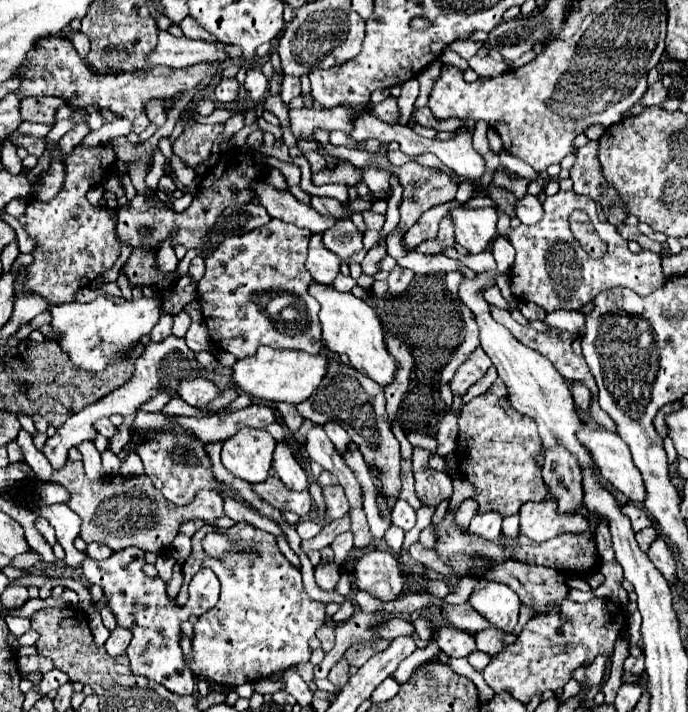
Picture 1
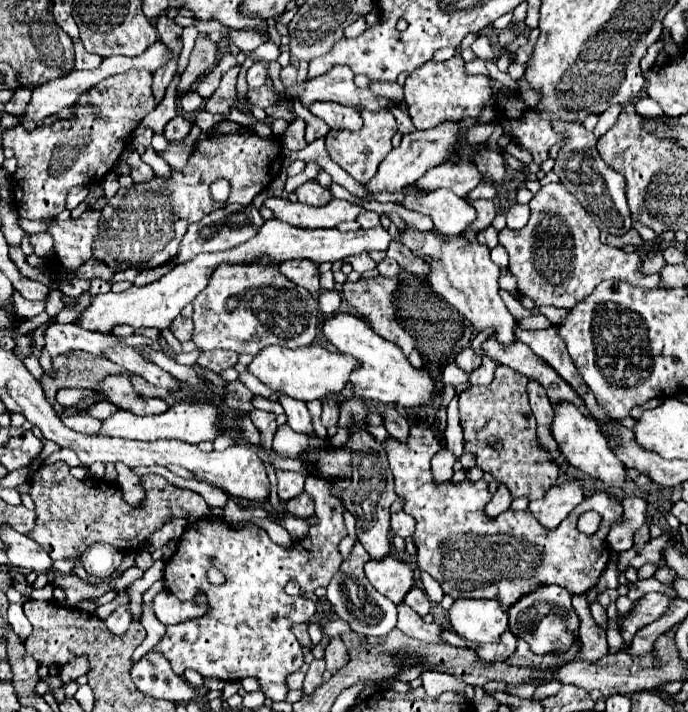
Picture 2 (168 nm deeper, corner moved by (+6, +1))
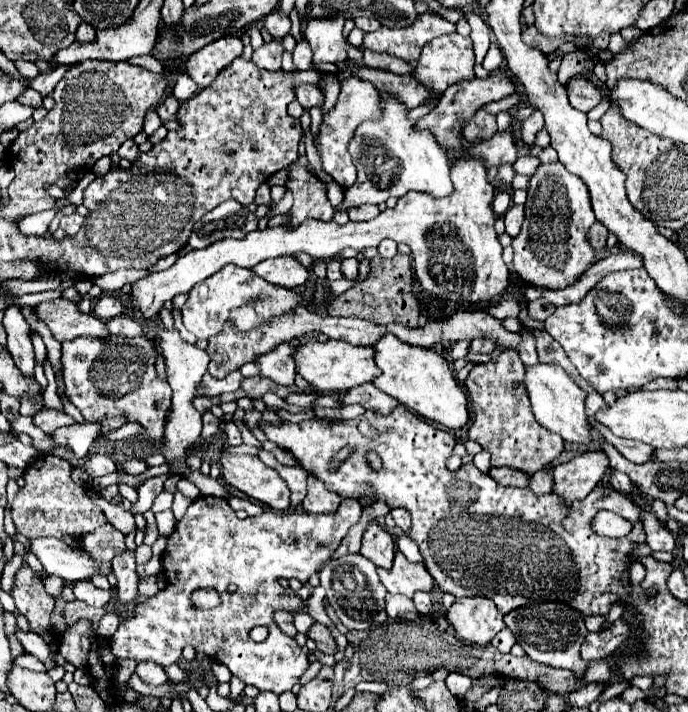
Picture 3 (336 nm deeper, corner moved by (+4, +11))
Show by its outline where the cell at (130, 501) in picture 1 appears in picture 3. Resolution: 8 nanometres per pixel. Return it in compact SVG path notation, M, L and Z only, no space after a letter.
M44 453L44 455L38 455L26 469L24 473L24 481L26 485L18 491L14 503L12 503L12 519L14 519L14 525L16 525L16 531L26 535L28 539L36 539L36 537L58 537L58 539L64 539L66 535L70 537L84 537L86 533L102 527L108 523L106 515L98 509L98 505L94 503L94 499L90 497L90 493L72 481L72 465L62 459L62 457L56 457L52 453Z

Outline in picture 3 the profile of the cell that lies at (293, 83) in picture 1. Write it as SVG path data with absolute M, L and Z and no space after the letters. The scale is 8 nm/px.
M302 39L298 41L296 49L294 49L294 65L302 71L302 69L310 69L312 67L312 51L310 51L310 45Z

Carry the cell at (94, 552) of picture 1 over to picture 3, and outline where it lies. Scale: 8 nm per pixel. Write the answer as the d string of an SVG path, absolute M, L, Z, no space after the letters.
M102 525L94 533L88 533L82 539L82 545L94 561L112 561L118 553L122 553L122 549L126 549L124 535L112 525Z

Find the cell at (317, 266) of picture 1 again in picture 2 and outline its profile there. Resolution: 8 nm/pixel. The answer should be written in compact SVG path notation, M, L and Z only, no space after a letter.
M288 261L288 263L280 263L278 265L278 271L290 279L292 283L308 289L312 295L320 291L320 285L318 285L318 267L312 267L312 263L304 263L304 261Z

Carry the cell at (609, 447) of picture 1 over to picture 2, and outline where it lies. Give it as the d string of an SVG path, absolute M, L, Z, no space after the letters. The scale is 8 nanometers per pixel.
M560 401L554 405L554 419L550 423L550 435L558 443L560 453L564 459L572 465L582 469L594 479L600 479L608 485L622 485L624 483L624 465L618 461L618 457L612 453L612 449L606 443L606 437L600 433L600 427L594 419L580 413L580 409L568 401Z

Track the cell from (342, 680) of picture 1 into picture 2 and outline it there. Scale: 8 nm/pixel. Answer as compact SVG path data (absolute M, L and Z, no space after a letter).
M340 637L328 641L326 651L324 651L324 661L326 661L326 669L330 673L336 673L338 669L342 669L348 663L348 649Z

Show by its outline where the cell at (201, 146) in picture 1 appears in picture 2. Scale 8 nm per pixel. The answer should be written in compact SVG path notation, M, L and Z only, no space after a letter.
M176 115L174 119L170 119L170 121L166 123L166 127L164 127L164 137L166 137L168 141L182 141L182 139L190 133L190 127L192 127L192 123L190 123L186 117Z

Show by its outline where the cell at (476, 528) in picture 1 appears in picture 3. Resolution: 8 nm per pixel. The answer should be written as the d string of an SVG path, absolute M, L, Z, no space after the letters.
M492 467L490 477L506 487L528 487L528 475L510 467Z

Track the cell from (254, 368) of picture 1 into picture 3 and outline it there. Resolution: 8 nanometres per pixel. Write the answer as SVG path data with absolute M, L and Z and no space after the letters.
M316 339L300 345L294 349L294 363L296 373L304 377L308 383L312 383L322 393L332 391L346 391L350 387L358 387L366 381L372 381L380 375L380 369L374 363L374 349L362 347L362 345L350 345L346 341L332 341L320 343Z

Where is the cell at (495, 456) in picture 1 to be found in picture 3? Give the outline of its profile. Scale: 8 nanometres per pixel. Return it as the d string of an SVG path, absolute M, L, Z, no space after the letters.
M502 351L496 359L470 369L468 379L464 381L474 413L468 437L490 451L492 467L514 467L526 475L534 475L536 471L546 469L564 451L564 441L536 421L526 387L522 385L524 373L524 365L516 351Z

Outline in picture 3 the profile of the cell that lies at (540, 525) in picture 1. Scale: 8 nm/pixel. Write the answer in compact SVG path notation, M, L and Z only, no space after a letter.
M596 449L582 453L572 461L556 465L552 469L554 477L552 493L556 493L564 505L582 501L600 483L606 469L608 469L608 457L604 451Z

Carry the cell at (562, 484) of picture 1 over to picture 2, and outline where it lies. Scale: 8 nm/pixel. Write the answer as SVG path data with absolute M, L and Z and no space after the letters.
M528 379L528 399L530 399L532 413L538 421L538 435L542 447L546 447L560 461L560 451L556 443L552 443L552 437L548 437L548 423L552 423L552 405L544 387L536 379Z

